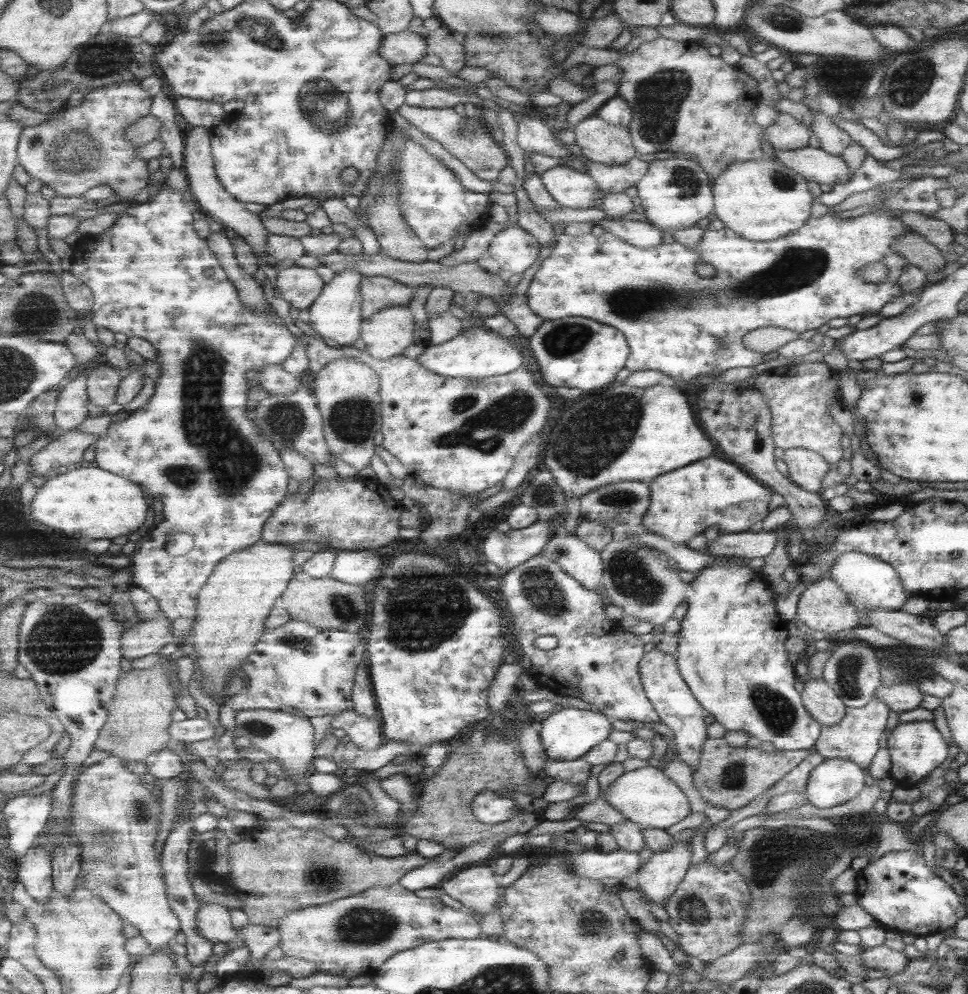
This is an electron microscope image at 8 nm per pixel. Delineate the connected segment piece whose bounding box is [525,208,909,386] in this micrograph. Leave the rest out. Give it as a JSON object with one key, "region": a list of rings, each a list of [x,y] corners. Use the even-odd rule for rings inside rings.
{"region":[[[887,208],[879,212],[866,213],[858,217],[845,219],[835,217],[834,213],[830,212],[820,216],[820,218],[810,217],[802,228],[791,232],[785,237],[768,242],[752,242],[742,239],[733,230],[726,227],[720,230],[707,229],[704,231],[698,246],[695,248],[687,248],[683,244],[678,244],[677,241],[674,241],[672,244],[662,242],[653,247],[638,248],[626,241],[622,241],[615,234],[610,234],[609,232],[598,234],[598,236],[592,233],[579,236],[562,233],[557,238],[554,249],[550,252],[550,256],[542,260],[540,268],[538,268],[528,287],[525,299],[532,312],[543,321],[559,320],[560,318],[570,316],[582,317],[618,329],[626,337],[629,346],[629,357],[625,364],[626,370],[629,369],[630,372],[636,372],[637,370],[658,370],[658,372],[661,372],[669,379],[670,383],[676,386],[686,385],[691,380],[694,380],[694,378],[698,378],[698,376],[717,376],[721,371],[730,370],[730,368],[738,368],[738,366],[755,367],[757,364],[763,362],[764,355],[766,354],[748,350],[748,348],[742,345],[743,336],[751,330],[773,326],[793,330],[800,334],[807,330],[818,329],[821,325],[835,318],[849,318],[854,315],[864,316],[871,312],[879,312],[887,302],[892,302],[897,296],[903,294],[904,292],[898,286],[897,280],[903,274],[903,268],[906,268],[909,262],[901,254],[894,251],[891,244],[899,236],[903,236],[907,232],[907,226],[895,213],[902,212],[896,212],[894,209]],[[700,260],[706,262],[706,264],[710,264],[716,270],[712,278],[702,278],[696,273],[696,264]],[[871,262],[882,262],[882,264],[888,267],[889,277],[884,282],[874,284],[872,282],[866,282],[857,276],[857,270],[861,266],[870,264]]]}

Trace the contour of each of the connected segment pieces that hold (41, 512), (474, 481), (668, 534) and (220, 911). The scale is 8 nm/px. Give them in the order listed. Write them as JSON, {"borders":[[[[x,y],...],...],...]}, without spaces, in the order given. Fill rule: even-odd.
{"borders":[[[[73,467],[67,473],[54,475],[38,486],[31,505],[32,516],[37,522],[58,528],[72,536],[90,536],[94,540],[128,538],[138,532],[150,514],[150,500],[142,487],[124,475],[102,467]]],[[[400,355],[390,360],[380,359],[378,364],[378,372],[381,378],[381,391],[383,398],[383,447],[396,456],[408,470],[414,474],[417,481],[432,485],[442,489],[448,489],[456,494],[478,494],[490,488],[498,482],[505,480],[516,462],[518,454],[522,448],[541,432],[543,426],[548,420],[548,412],[550,412],[550,399],[540,390],[540,386],[536,384],[536,380],[532,378],[532,374],[526,368],[516,369],[513,373],[500,375],[497,377],[481,378],[474,380],[470,378],[444,378],[440,374],[436,374],[424,363],[418,362],[418,359],[409,358]]],[[[703,458],[701,461],[690,463],[688,466],[661,474],[649,485],[650,506],[642,516],[640,524],[650,533],[662,537],[676,545],[686,545],[694,536],[703,534],[707,528],[718,526],[720,535],[742,533],[755,523],[764,521],[769,514],[768,505],[773,490],[764,486],[738,465],[720,458]]],[[[216,903],[204,904],[199,912],[199,931],[216,942],[232,942],[238,937],[237,928],[232,925],[232,909]]]]}

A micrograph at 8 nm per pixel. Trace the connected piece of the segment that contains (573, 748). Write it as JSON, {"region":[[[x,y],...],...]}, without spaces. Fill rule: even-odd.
{"region":[[[563,708],[553,712],[538,726],[540,740],[548,759],[563,761],[580,759],[599,742],[609,738],[613,730],[612,721],[601,712],[587,709]]]}

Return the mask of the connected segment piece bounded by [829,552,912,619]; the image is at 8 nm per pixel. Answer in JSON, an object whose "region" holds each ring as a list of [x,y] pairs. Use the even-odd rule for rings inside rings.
{"region":[[[850,552],[842,554],[830,569],[830,578],[838,584],[838,588],[848,596],[850,604],[859,612],[859,619],[866,618],[870,609],[901,610],[912,594],[906,592],[896,570],[890,564],[872,558],[868,554]]]}

